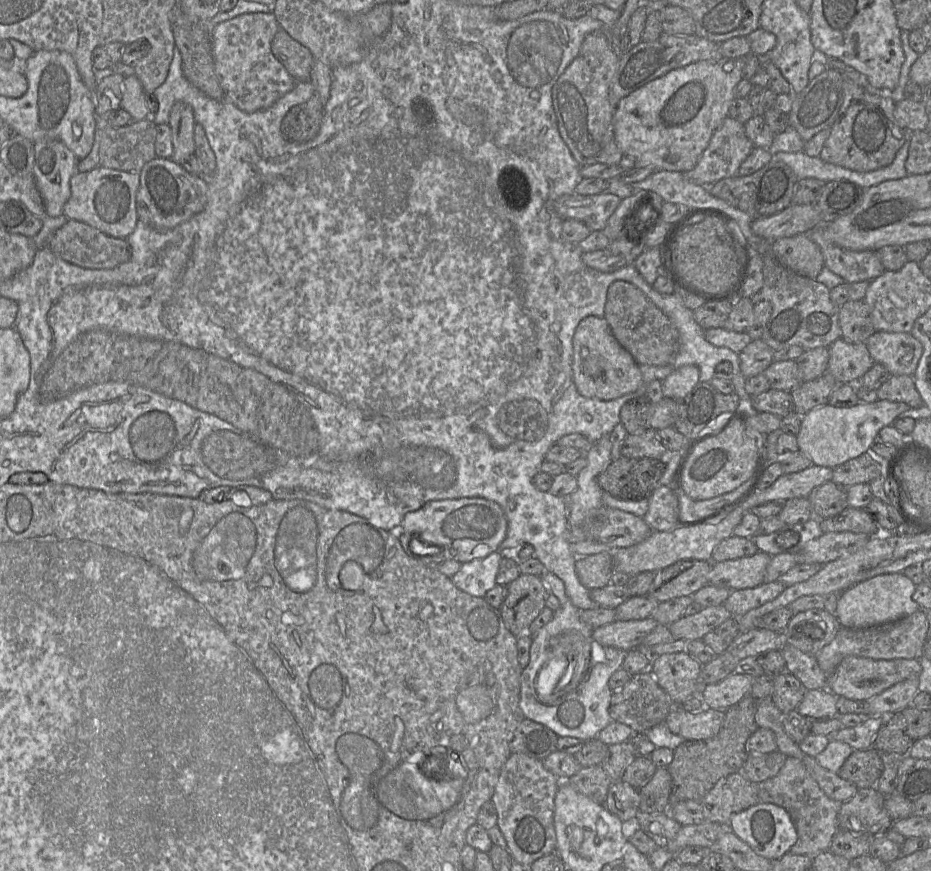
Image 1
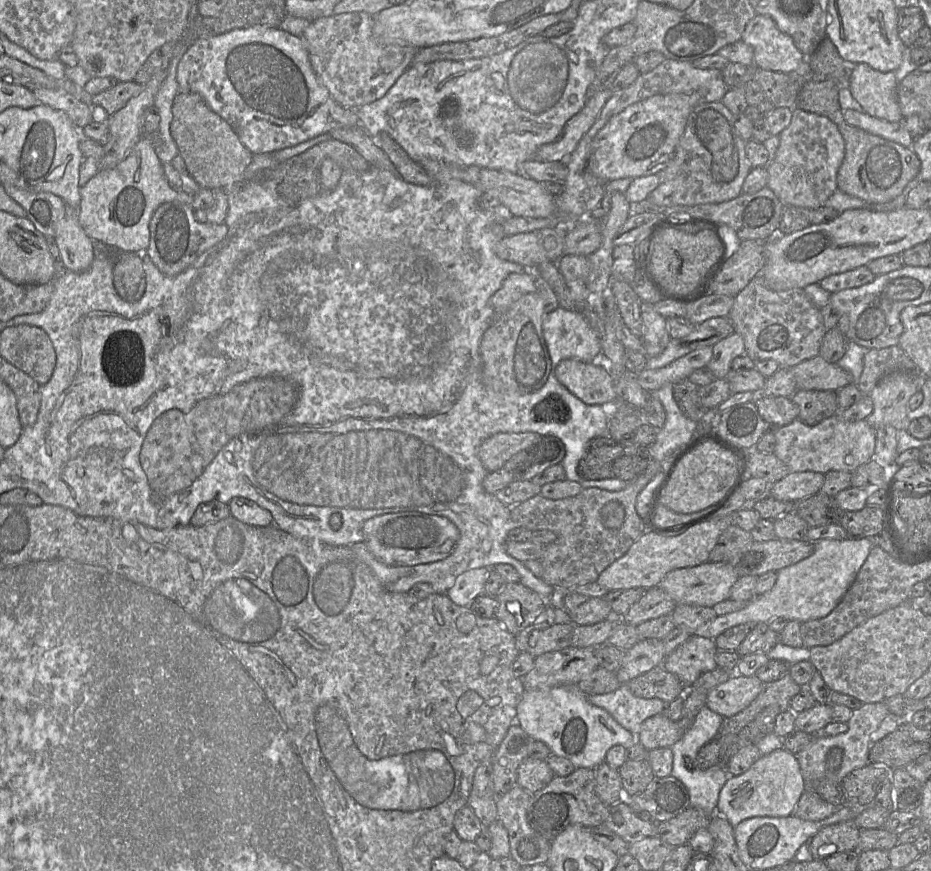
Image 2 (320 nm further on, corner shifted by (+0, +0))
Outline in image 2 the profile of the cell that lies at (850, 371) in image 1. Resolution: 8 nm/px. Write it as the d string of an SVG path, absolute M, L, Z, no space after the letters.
M819 355L799 363L791 370L797 390L839 391L841 388L853 383L849 372L842 369L837 363L827 362Z

